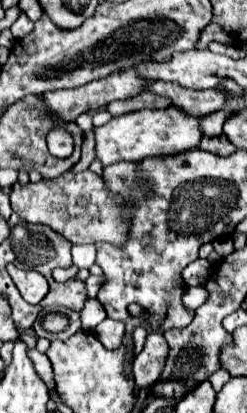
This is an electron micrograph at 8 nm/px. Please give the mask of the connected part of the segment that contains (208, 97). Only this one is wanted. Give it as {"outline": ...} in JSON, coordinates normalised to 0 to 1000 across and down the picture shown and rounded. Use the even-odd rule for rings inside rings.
{"outline":[[[619,196],[603,206],[603,220],[684,235],[700,245],[700,254],[733,259],[741,269],[773,274],[773,278],[846,278],[870,274],[903,259],[903,249],[919,245],[919,225],[895,211],[870,215],[757,215],[733,211],[725,201],[676,201],[676,196]]]}

